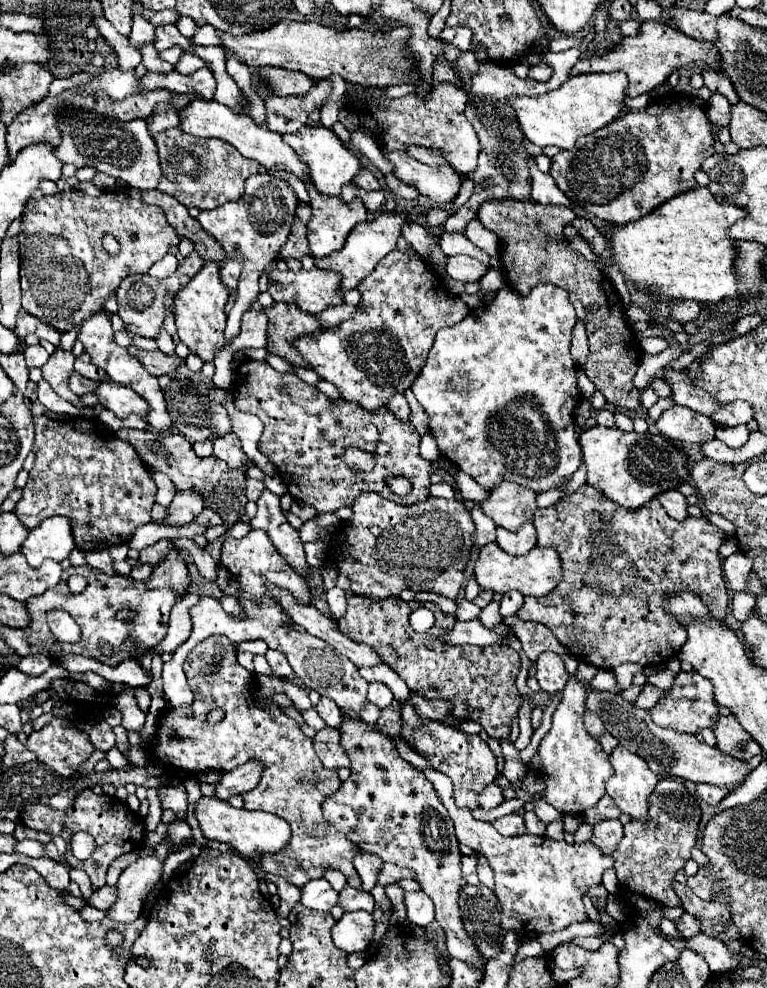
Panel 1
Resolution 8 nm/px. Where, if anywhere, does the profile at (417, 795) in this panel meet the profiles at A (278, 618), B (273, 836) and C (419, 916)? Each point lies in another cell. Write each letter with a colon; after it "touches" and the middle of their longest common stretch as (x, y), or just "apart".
A: touches (350, 709)
B: apart
C: touches (432, 902)

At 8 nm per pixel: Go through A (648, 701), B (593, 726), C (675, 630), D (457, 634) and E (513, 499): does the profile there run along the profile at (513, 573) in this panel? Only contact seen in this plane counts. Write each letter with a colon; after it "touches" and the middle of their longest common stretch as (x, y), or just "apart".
A: apart
B: apart
C: touches (561, 572)
D: apart
E: apart

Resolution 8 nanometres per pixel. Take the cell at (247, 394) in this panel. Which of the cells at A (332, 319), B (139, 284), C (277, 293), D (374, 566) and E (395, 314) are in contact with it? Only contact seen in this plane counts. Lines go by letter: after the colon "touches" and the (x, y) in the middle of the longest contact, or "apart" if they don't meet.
A: apart
B: apart
C: apart
D: touches (388, 499)
E: touches (361, 404)

